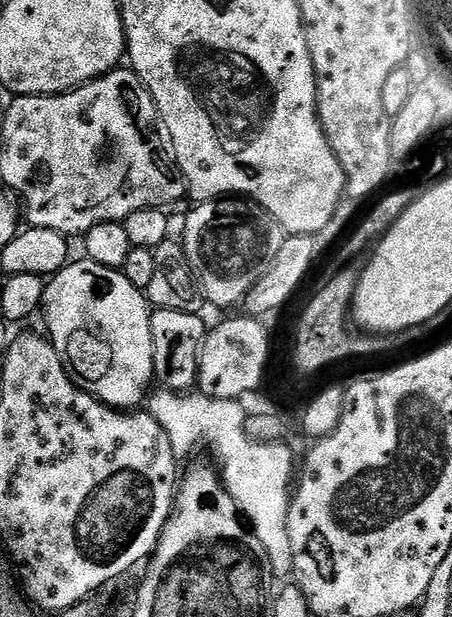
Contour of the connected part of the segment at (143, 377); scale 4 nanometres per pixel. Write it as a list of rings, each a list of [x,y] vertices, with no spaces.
[[[87,259],[75,261],[51,274],[44,286],[42,313],[44,309],[44,321],[48,324],[47,336],[77,387],[113,409],[135,410],[139,406],[136,404],[145,400],[150,389],[148,384],[154,381],[154,345],[150,339],[152,309],[145,290],[134,287],[119,269],[102,267],[102,263]]]

